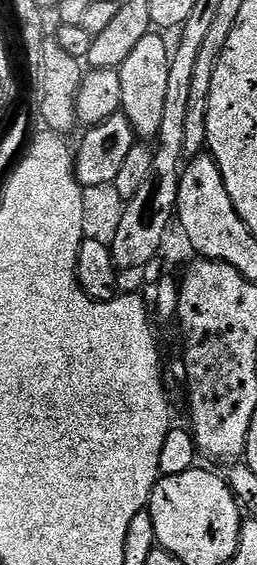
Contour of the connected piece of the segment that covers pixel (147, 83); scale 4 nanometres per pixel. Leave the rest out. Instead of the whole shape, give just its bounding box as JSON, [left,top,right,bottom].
[118,32,171,142]

